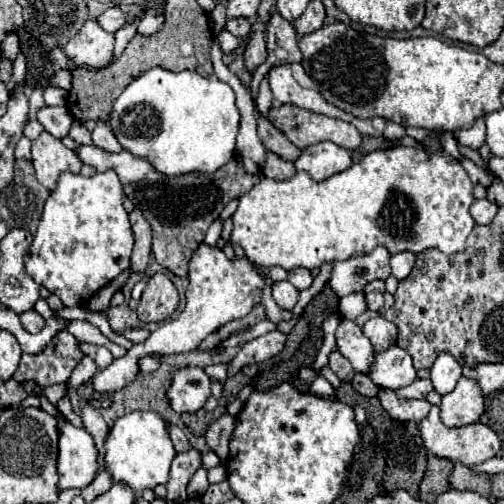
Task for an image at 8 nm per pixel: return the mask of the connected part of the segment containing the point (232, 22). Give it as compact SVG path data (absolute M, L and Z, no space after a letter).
M230 18L228 22L226 22L226 30L230 32L230 34L234 34L236 38L240 38L240 40L244 40L246 36L248 36L248 32L250 32L250 20L248 18Z

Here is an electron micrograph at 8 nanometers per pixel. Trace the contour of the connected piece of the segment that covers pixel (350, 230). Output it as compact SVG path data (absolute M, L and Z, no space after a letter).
M396 146L396 148L390 148L390 150L376 150L376 152L370 152L368 156L364 156L360 162L352 164L348 170L344 172L338 172L322 182L314 182L306 172L298 172L294 178L290 180L270 180L270 178L262 178L250 192L246 192L244 196L240 196L240 204L238 204L238 210L234 212L232 220L234 220L234 230L232 230L232 244L236 246L242 246L242 250L246 252L246 256L254 262L254 264L260 264L260 266L282 266L284 270L292 270L292 268L320 268L320 264L324 262L336 262L336 260L346 260L350 256L356 256L356 254L368 254L372 252L376 246L386 246L390 254L396 254L396 252L414 252L414 254L420 254L428 248L438 248L442 250L444 254L454 254L454 252L460 252L464 250L464 240L466 236L472 232L474 228L474 220L468 212L470 204L472 204L474 196L472 196L472 180L468 178L466 170L462 168L462 164L458 164L450 154L442 152L442 154L432 154L428 156L424 150L420 148L404 148L404 146Z

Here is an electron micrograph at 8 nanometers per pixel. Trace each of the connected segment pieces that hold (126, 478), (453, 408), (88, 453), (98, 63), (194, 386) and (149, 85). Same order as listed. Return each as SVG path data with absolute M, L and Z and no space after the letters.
M132 412L114 422L110 428L106 442L106 456L104 462L108 472L112 474L112 482L124 482L128 488L142 492L144 488L154 488L158 484L168 482L170 462L176 456L164 420L156 412Z
M462 376L456 388L450 394L442 396L440 420L448 428L458 428L478 422L482 412L484 412L484 396L474 380Z
M44 398L42 400L42 410L52 414L60 426L60 438L58 438L58 490L66 490L66 488L84 488L94 480L98 462L96 462L96 448L94 448L94 440L92 436L84 430L84 428L76 428L72 426L68 420L62 420L62 416L58 414L58 410Z
M96 20L84 22L82 30L70 38L66 44L66 56L76 66L104 68L110 64L114 48L114 38L110 32L104 32Z
M180 368L172 374L166 398L174 412L196 412L210 396L210 378L202 368Z
M152 68L138 76L114 102L110 114L110 126L124 150L134 156L146 158L160 174L178 176L188 172L212 174L228 164L236 150L236 134L240 128L240 112L234 102L234 92L228 84L216 78L204 78L198 72L170 72L164 68Z

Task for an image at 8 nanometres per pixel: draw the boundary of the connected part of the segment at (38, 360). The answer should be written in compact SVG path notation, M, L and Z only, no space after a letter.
M58 332L52 342L34 356L22 354L20 366L14 372L16 382L36 382L42 388L66 382L76 368L76 364L84 358L84 352L80 350L80 342L68 332Z

